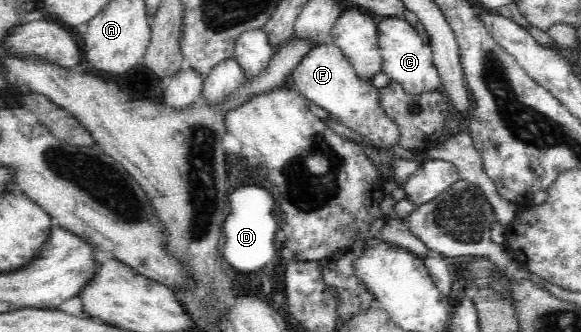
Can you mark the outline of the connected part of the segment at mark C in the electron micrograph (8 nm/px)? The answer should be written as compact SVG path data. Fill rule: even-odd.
M394 16L377 19L378 48L383 59L383 71L406 93L430 93L442 90L439 69L435 66L433 51L422 29L413 27L406 19Z

